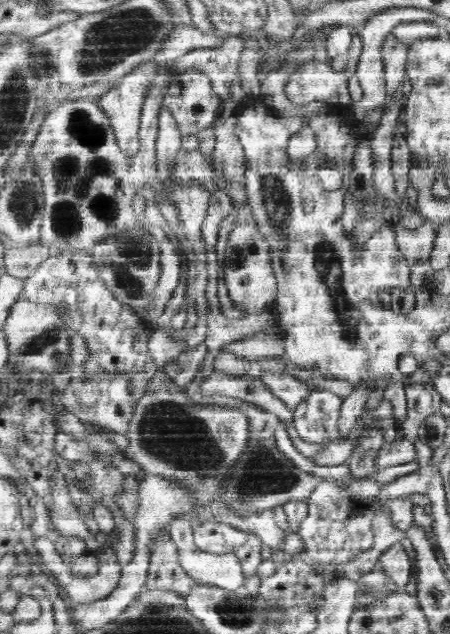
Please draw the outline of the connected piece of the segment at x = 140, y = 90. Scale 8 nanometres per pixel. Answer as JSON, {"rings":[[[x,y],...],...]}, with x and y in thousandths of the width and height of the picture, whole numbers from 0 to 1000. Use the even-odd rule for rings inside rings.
{"rings":[[[344,95],[318,99],[291,117],[269,125],[256,137],[233,147],[229,155],[216,158],[229,167],[227,172],[244,183],[262,229],[284,248],[296,249],[309,237],[307,208],[311,207],[318,161],[327,158],[327,148],[331,148],[336,136],[344,136],[360,110],[364,109]]]}

